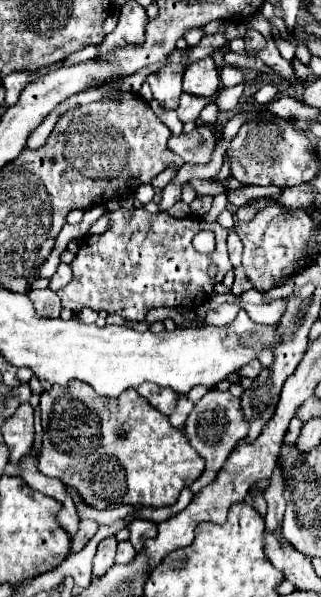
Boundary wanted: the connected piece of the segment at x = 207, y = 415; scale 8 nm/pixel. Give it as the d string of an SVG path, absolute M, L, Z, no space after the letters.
M217 387L209 389L193 407L193 411L189 413L187 421L185 421L185 435L189 439L189 443L199 451L199 455L205 459L205 471L201 473L201 477L189 487L193 493L201 491L205 485L213 483L219 469L223 467L225 459L229 457L229 453L235 449L237 441L245 437L245 421L241 415L241 405L239 399L233 397L229 391L219 391Z

